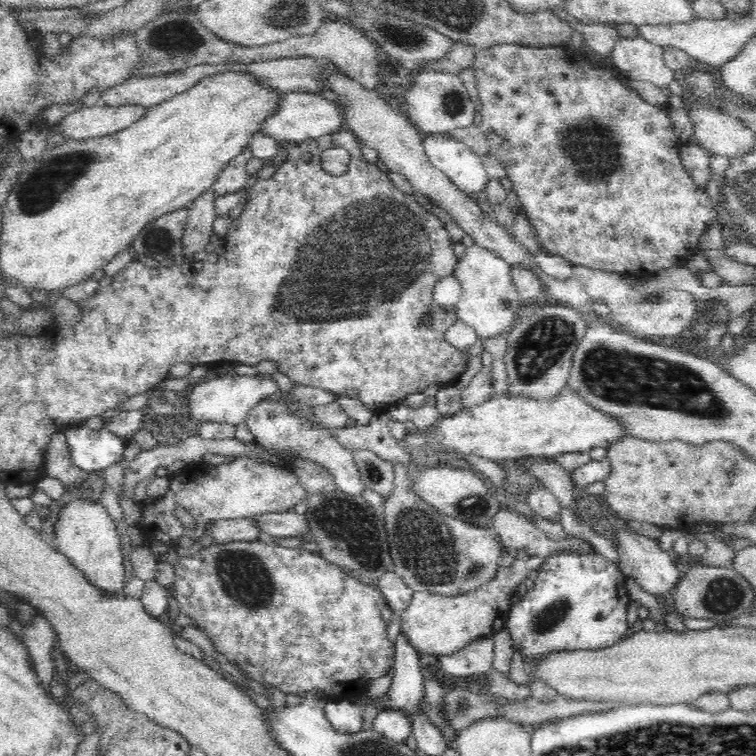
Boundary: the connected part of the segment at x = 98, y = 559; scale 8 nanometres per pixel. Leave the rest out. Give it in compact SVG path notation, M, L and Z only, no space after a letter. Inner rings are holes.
M74 498L60 509L54 524L51 545L55 551L67 556L80 569L90 583L108 594L120 594L124 589L124 554L122 553L122 528L108 513L102 501Z

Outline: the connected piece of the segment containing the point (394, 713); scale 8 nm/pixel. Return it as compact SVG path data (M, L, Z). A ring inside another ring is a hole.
M382 709L374 717L373 730L389 740L404 744L413 733L413 724L400 710Z

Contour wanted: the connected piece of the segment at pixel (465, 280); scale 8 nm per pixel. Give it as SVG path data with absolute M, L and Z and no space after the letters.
M478 245L468 247L466 255L456 266L454 277L460 282L462 290L460 302L454 308L457 321L474 328L480 341L508 334L519 316L528 308L514 283L513 268L502 256Z

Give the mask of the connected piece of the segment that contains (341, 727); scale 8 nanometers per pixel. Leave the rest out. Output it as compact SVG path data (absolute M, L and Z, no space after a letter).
M329 698L325 703L325 715L330 725L340 733L354 734L362 728L362 709L351 700Z

